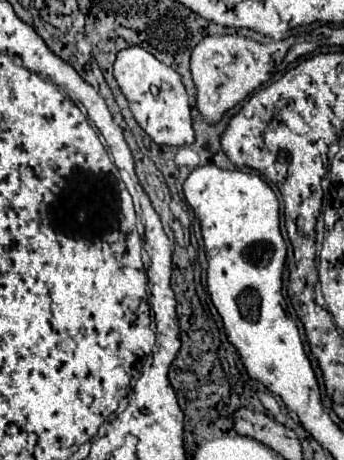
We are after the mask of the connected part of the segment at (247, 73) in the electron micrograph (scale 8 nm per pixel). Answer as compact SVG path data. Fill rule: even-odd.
M225 35L225 37L205 37L191 55L191 73L197 87L197 109L209 123L217 123L223 113L243 101L249 93L267 83L275 73L287 69L295 61L295 55L307 55L319 41L295 41L295 37L273 41L267 44L257 43L247 37ZM293 51L293 57L289 55Z

